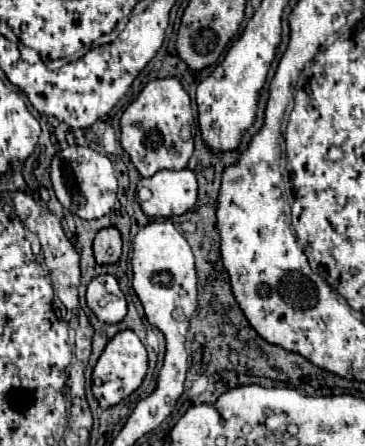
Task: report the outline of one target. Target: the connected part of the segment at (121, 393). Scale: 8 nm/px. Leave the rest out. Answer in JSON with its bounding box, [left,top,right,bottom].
[92,331,146,409]

